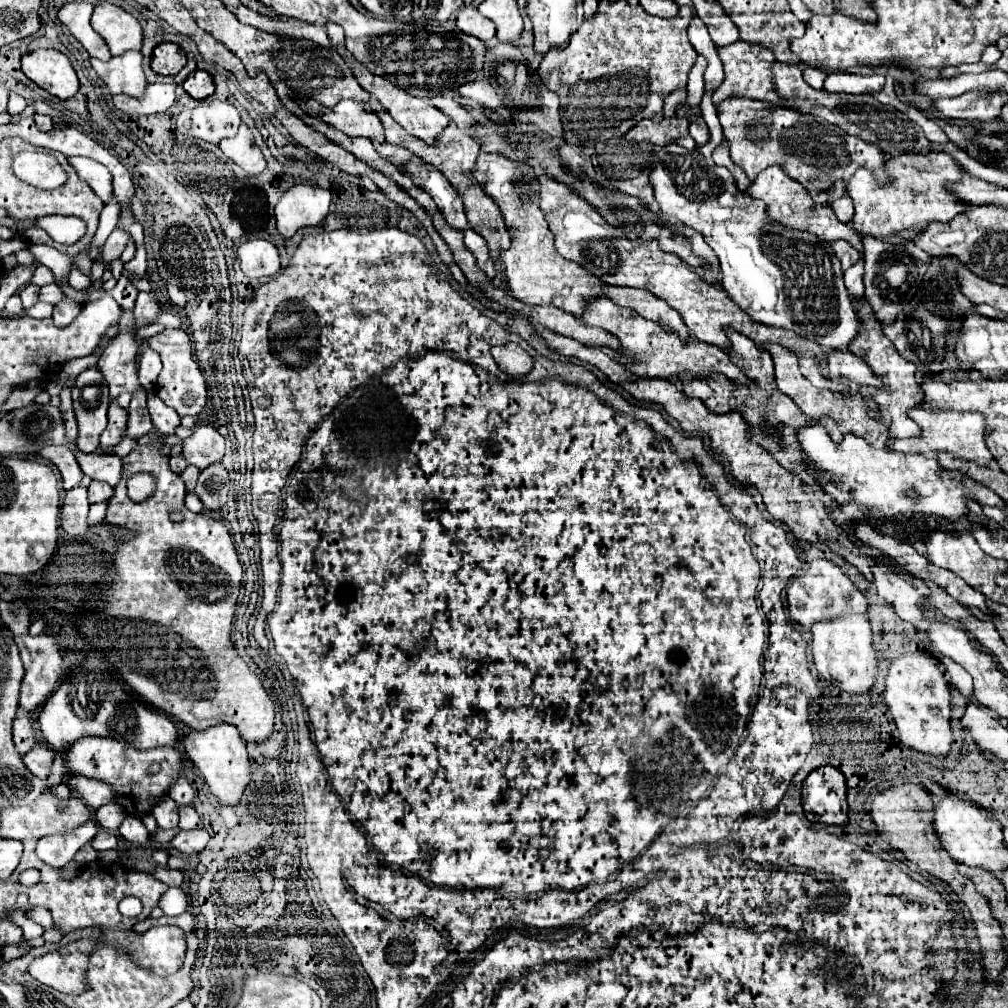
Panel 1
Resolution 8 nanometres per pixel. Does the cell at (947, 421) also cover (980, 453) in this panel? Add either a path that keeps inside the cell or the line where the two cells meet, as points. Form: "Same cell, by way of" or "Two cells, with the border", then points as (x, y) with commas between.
Same cell, by way of (963, 435)

